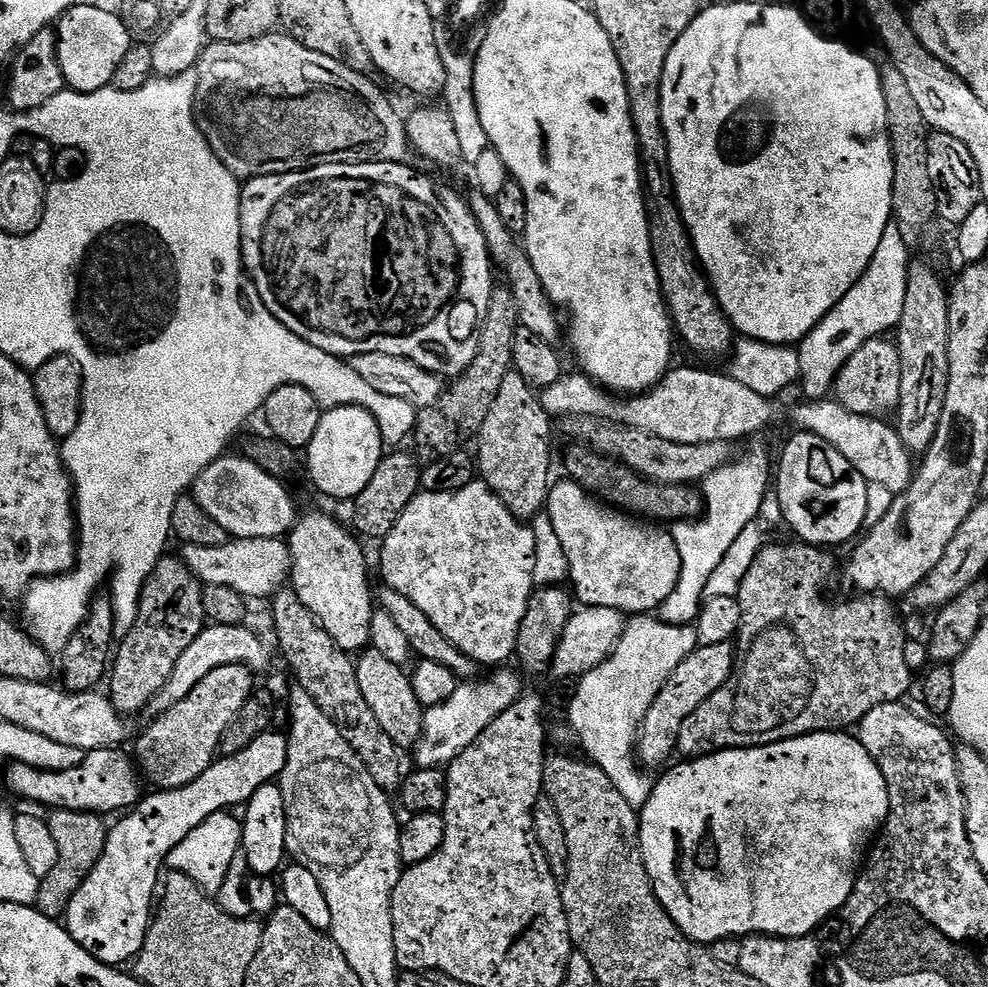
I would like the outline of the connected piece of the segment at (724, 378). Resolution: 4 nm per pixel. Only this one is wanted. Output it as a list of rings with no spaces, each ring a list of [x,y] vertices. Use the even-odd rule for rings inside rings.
[[[676,366],[655,388],[627,398],[609,392],[591,376],[565,374],[554,386],[543,389],[539,397],[542,406],[553,418],[589,416],[613,420],[615,424],[658,434],[658,438],[666,438],[669,442],[739,442],[743,436],[760,431],[775,418],[776,408],[772,405],[775,403],[769,397],[754,394],[750,386],[742,386],[742,382],[720,372]]]

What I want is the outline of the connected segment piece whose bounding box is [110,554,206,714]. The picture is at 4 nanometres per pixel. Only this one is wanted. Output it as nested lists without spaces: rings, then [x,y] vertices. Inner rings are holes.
[[[168,554],[157,562],[140,595],[134,626],[119,641],[110,664],[110,699],[120,713],[147,709],[162,686],[166,686],[186,646],[190,646],[206,627],[204,590],[205,585],[184,565],[183,559],[176,557],[175,560]]]

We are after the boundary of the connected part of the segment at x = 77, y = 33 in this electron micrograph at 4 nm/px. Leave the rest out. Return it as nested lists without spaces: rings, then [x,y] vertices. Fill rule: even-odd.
[[[76,3],[60,17],[54,31],[58,66],[64,75],[65,85],[73,92],[94,92],[109,87],[115,71],[118,70],[118,66],[122,65],[122,60],[126,58],[127,52],[134,45],[133,36],[128,32],[119,15],[115,11],[107,12],[106,9],[99,8],[96,4]]]

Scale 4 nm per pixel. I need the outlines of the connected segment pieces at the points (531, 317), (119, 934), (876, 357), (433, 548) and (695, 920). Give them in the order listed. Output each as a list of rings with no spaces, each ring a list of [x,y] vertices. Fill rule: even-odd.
[[[476,190],[473,191],[473,196],[470,196],[470,203],[474,218],[486,238],[488,254],[492,258],[493,265],[500,267],[501,264],[502,267],[508,268],[508,276],[512,279],[510,287],[518,306],[520,327],[540,335],[541,338],[546,338],[546,342],[559,345],[560,340],[562,340],[562,320],[560,324],[559,318],[556,317],[558,309],[546,294],[546,290],[542,286],[542,282],[538,278],[527,252],[524,251],[521,241],[506,226],[506,223],[502,222],[502,217],[496,209],[495,199],[484,196],[483,193]]]
[[[269,730],[254,738],[254,742],[250,742],[246,750],[238,750],[238,754],[220,756],[213,760],[205,772],[198,774],[198,778],[194,778],[194,782],[186,786],[156,790],[153,791],[153,796],[145,795],[135,808],[125,811],[117,819],[121,820],[116,825],[111,825],[102,858],[94,866],[90,878],[86,878],[82,886],[78,886],[78,894],[74,894],[68,907],[66,927],[80,948],[85,948],[93,958],[104,964],[124,966],[127,960],[128,963],[135,961],[140,955],[148,925],[154,915],[152,891],[155,888],[157,891],[161,883],[160,867],[165,867],[170,850],[174,850],[174,846],[178,846],[178,842],[182,842],[182,838],[186,838],[186,834],[190,834],[194,826],[202,826],[202,822],[206,822],[206,818],[216,812],[236,810],[236,807],[239,809],[247,805],[248,799],[258,794],[262,786],[273,783],[284,773],[288,757],[288,738],[283,731],[276,731]]]
[[[886,338],[867,340],[836,376],[833,391],[835,399],[852,413],[878,416],[884,414],[880,412],[895,409],[901,392],[901,356],[895,343]]]
[[[477,478],[470,481],[466,486],[462,486],[462,490],[454,490],[453,492],[425,492],[421,490],[417,492],[410,502],[410,506],[406,506],[406,510],[398,518],[398,522],[394,522],[394,530],[390,530],[390,534],[382,537],[380,546],[380,572],[384,575],[384,582],[387,587],[396,588],[400,594],[406,594],[406,598],[410,598],[410,602],[414,602],[414,606],[418,606],[418,610],[422,610],[422,614],[426,614],[426,618],[430,618],[430,622],[434,622],[434,626],[438,626],[438,630],[442,630],[442,634],[446,634],[446,638],[450,638],[450,642],[463,656],[469,656],[480,666],[484,666],[484,664],[500,666],[508,662],[508,659],[510,661],[513,659],[516,643],[518,642],[518,630],[522,626],[526,606],[537,587],[534,576],[536,534],[532,526],[529,526],[523,520],[519,520],[502,503],[498,494],[494,494],[494,490],[488,484]]]
[[[843,731],[812,732],[808,736],[796,736],[792,740],[779,740],[776,744],[759,744],[756,748],[727,748],[721,752],[711,752],[708,756],[697,756],[680,762],[684,764],[673,763],[663,773],[665,776],[653,783],[652,793],[646,802],[646,806],[639,809],[638,812],[640,817],[640,849],[642,850],[644,865],[652,879],[656,897],[662,902],[666,914],[670,914],[670,918],[678,926],[678,930],[682,930],[682,934],[686,934],[686,938],[690,938],[695,944],[703,944],[705,946],[711,946],[711,944],[719,940],[734,940],[750,936],[775,936],[781,940],[797,940],[800,936],[808,936],[811,932],[816,931],[824,921],[829,920],[847,902],[850,894],[856,888],[856,877],[860,875],[861,867],[865,863],[878,833],[883,829],[884,821],[888,819],[888,811],[890,810],[888,787],[886,786],[886,778],[882,778],[882,770],[876,765],[874,758],[870,758],[868,751],[860,745],[859,739],[855,735],[848,735],[852,734],[845,734]]]

